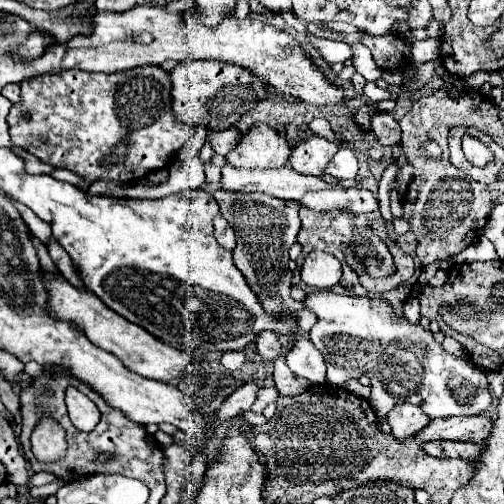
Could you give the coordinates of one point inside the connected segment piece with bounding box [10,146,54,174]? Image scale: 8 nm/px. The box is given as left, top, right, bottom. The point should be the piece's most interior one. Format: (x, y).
(31, 166)

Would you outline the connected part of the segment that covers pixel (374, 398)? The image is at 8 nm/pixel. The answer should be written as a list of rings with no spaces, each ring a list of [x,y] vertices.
[[[312,292],[304,302],[320,318],[310,330],[310,340],[326,360],[328,384],[344,386],[350,378],[368,376],[372,386],[368,400],[378,418],[402,402],[420,406],[430,418],[476,416],[490,408],[486,374],[472,362],[446,352],[430,330],[398,316],[388,300]]]

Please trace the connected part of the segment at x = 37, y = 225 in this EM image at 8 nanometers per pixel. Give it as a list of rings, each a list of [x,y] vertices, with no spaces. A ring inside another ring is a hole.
[[[10,198],[10,202],[14,202],[14,206],[16,206],[16,208],[20,210],[20,214],[26,218],[26,226],[30,226],[30,232],[32,232],[36,238],[40,238],[44,244],[48,244],[48,238],[50,238],[50,234],[52,234],[50,224],[44,222],[44,220],[40,220],[28,206],[24,206],[24,204],[20,204],[20,202],[16,202],[16,200],[12,200],[12,198]]]

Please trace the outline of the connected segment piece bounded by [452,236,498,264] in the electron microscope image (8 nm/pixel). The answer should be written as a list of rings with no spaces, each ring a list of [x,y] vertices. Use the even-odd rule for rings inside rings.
[[[478,236],[472,240],[472,244],[468,248],[464,248],[460,254],[456,254],[452,258],[456,264],[462,264],[462,262],[488,262],[488,260],[498,260],[498,254],[496,254],[496,248],[494,244],[486,238],[486,236]]]

